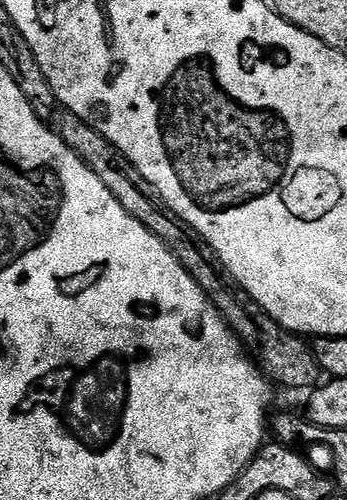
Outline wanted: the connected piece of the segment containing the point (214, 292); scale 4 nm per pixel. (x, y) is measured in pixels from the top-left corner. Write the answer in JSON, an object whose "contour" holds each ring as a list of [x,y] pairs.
{"contour":[[[64,113],[61,116],[60,127],[58,126],[61,141],[102,180],[102,185],[106,185],[106,189],[110,189],[114,197],[118,197],[118,205],[122,205],[122,209],[126,209],[126,213],[130,213],[134,221],[142,221],[142,225],[146,225],[146,229],[157,235],[172,250],[174,257],[182,261],[190,277],[194,277],[194,281],[198,281],[206,297],[210,297],[216,312],[228,322],[232,332],[240,338],[249,356],[258,361],[263,374],[267,375],[273,384],[281,383],[282,386],[293,387],[296,391],[307,392],[315,388],[322,379],[315,350],[309,344],[307,347],[304,344],[307,342],[296,332],[288,331],[282,325],[278,325],[278,321],[271,319],[252,300],[250,293],[236,286],[236,278],[224,270],[218,253],[210,249],[210,245],[198,233],[198,229],[186,225],[186,221],[182,221],[182,217],[174,213],[174,209],[167,207],[158,189],[154,189],[154,185],[150,185],[150,181],[146,181],[146,177],[142,177],[138,169],[134,169],[131,161],[113,143],[106,141],[102,133],[98,133],[98,129],[94,129],[86,121],[71,113]]]}

